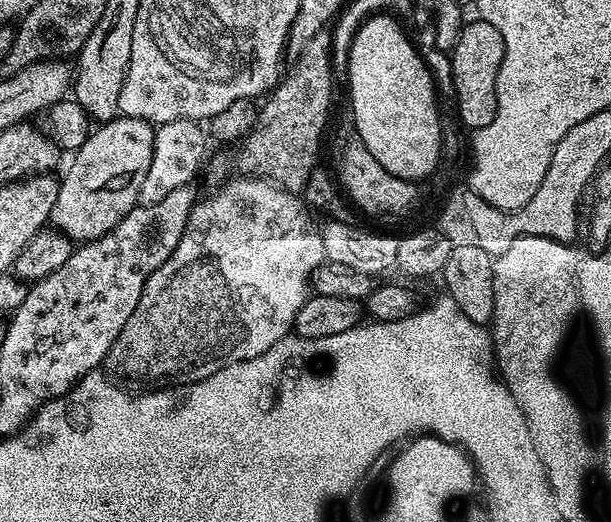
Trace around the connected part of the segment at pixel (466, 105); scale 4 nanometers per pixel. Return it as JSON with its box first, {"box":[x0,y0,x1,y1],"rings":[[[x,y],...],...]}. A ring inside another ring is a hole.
{"box":[449,17,505,129],"rings":[[[475,17],[473,21],[464,22],[461,33],[457,37],[455,47],[449,52],[451,59],[451,83],[455,86],[455,107],[459,110],[459,119],[470,129],[478,129],[489,125],[497,113],[497,73],[501,69],[501,61],[505,57],[505,41],[501,41],[501,33],[489,21]]]}

